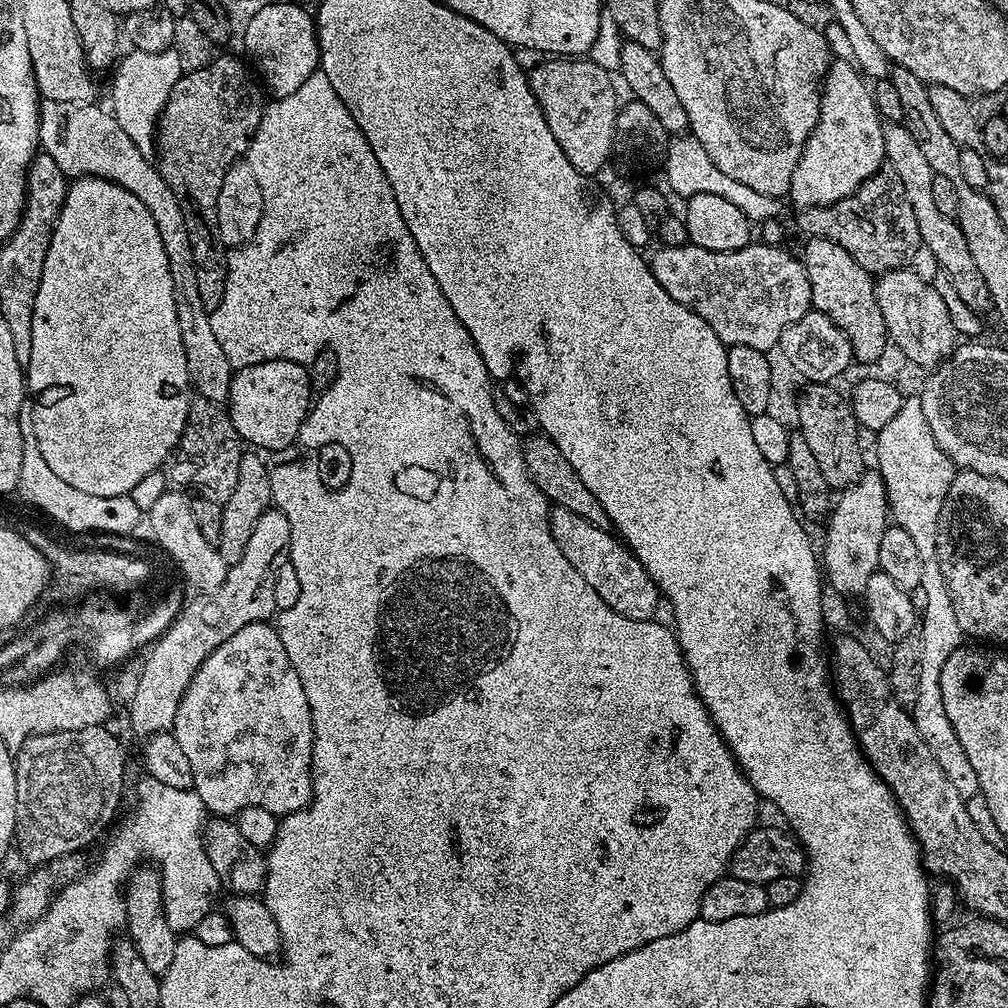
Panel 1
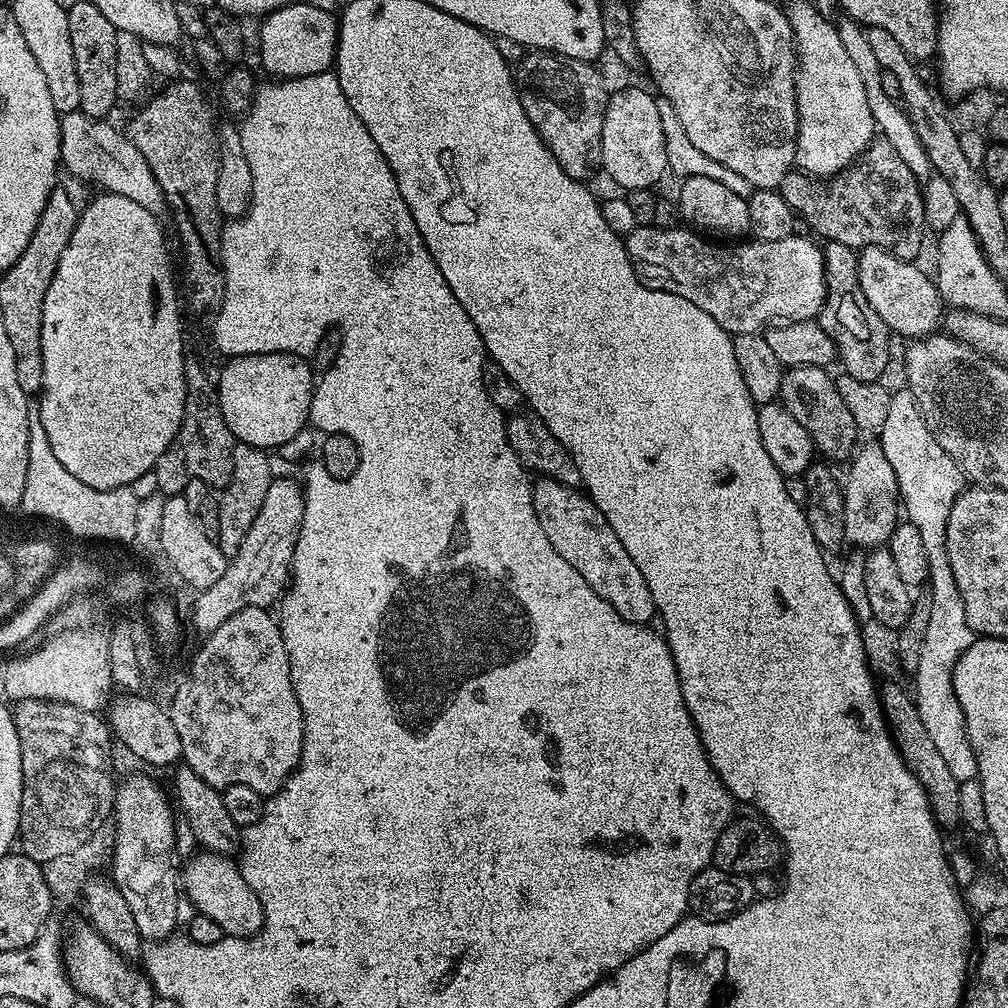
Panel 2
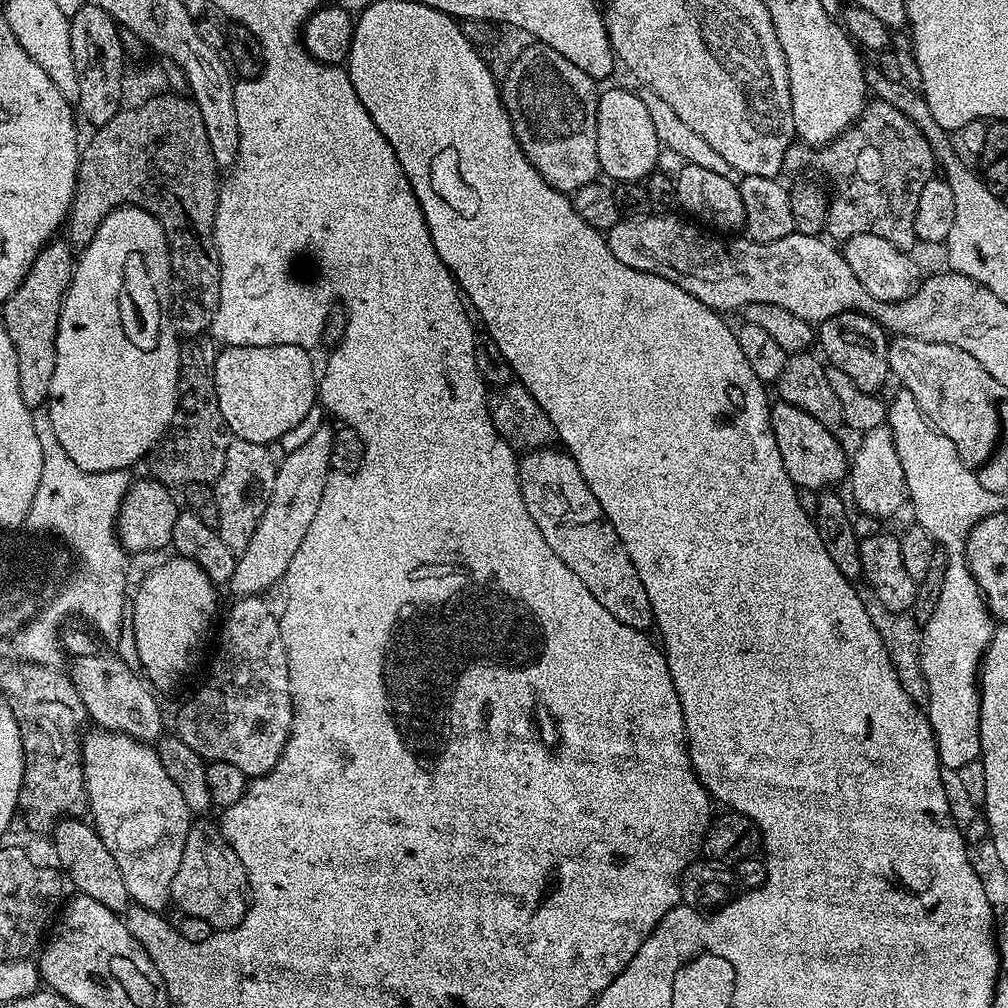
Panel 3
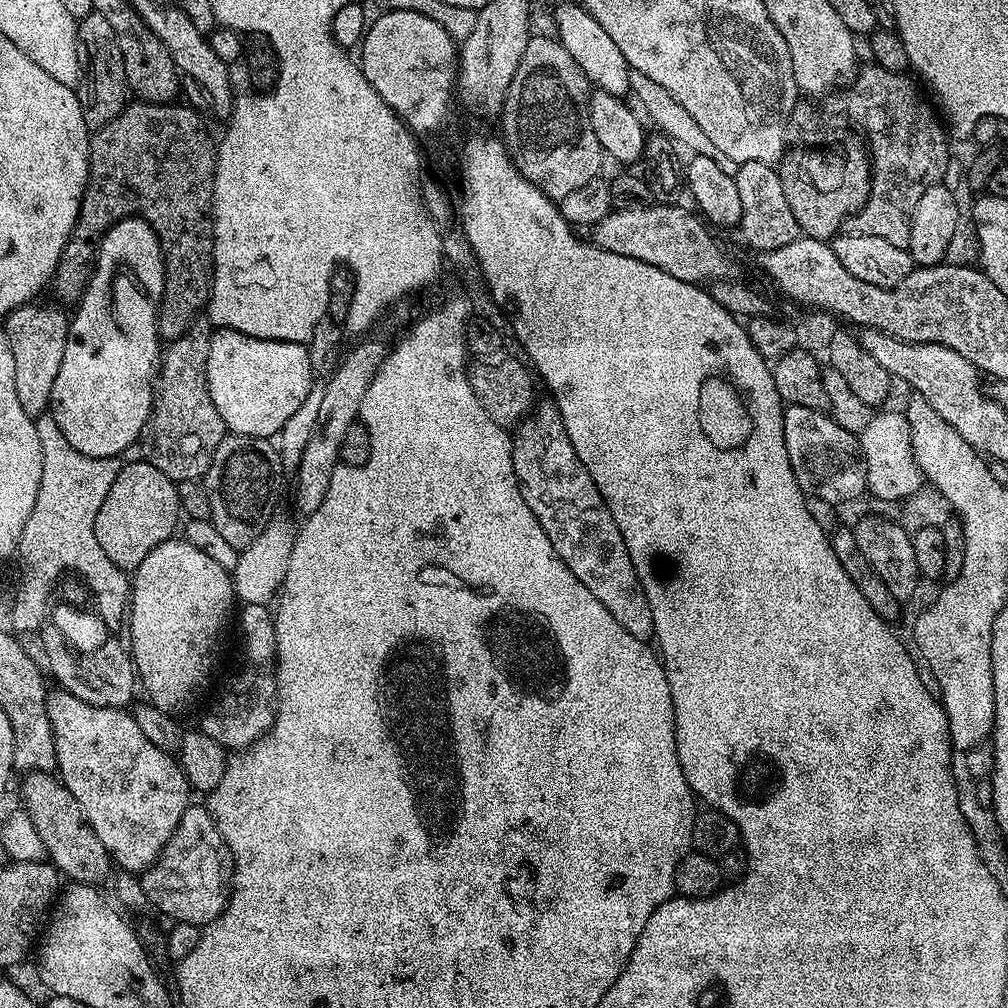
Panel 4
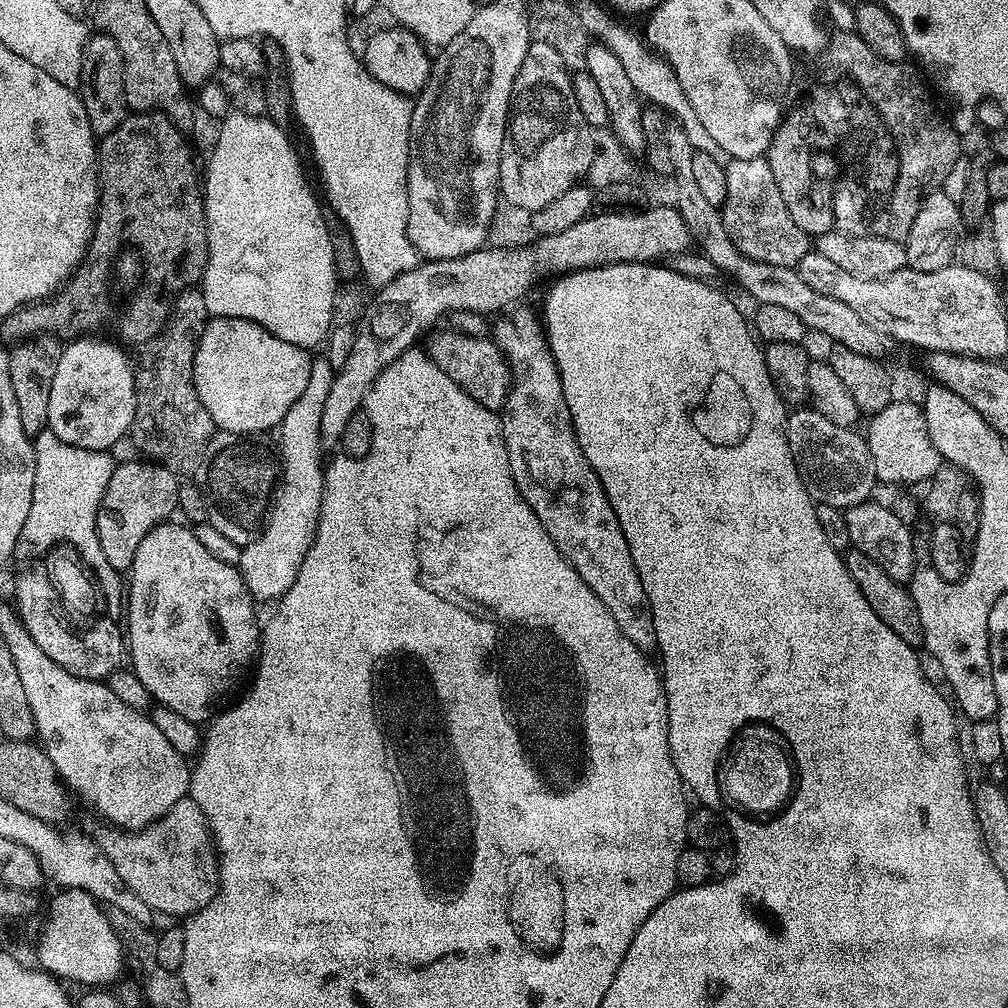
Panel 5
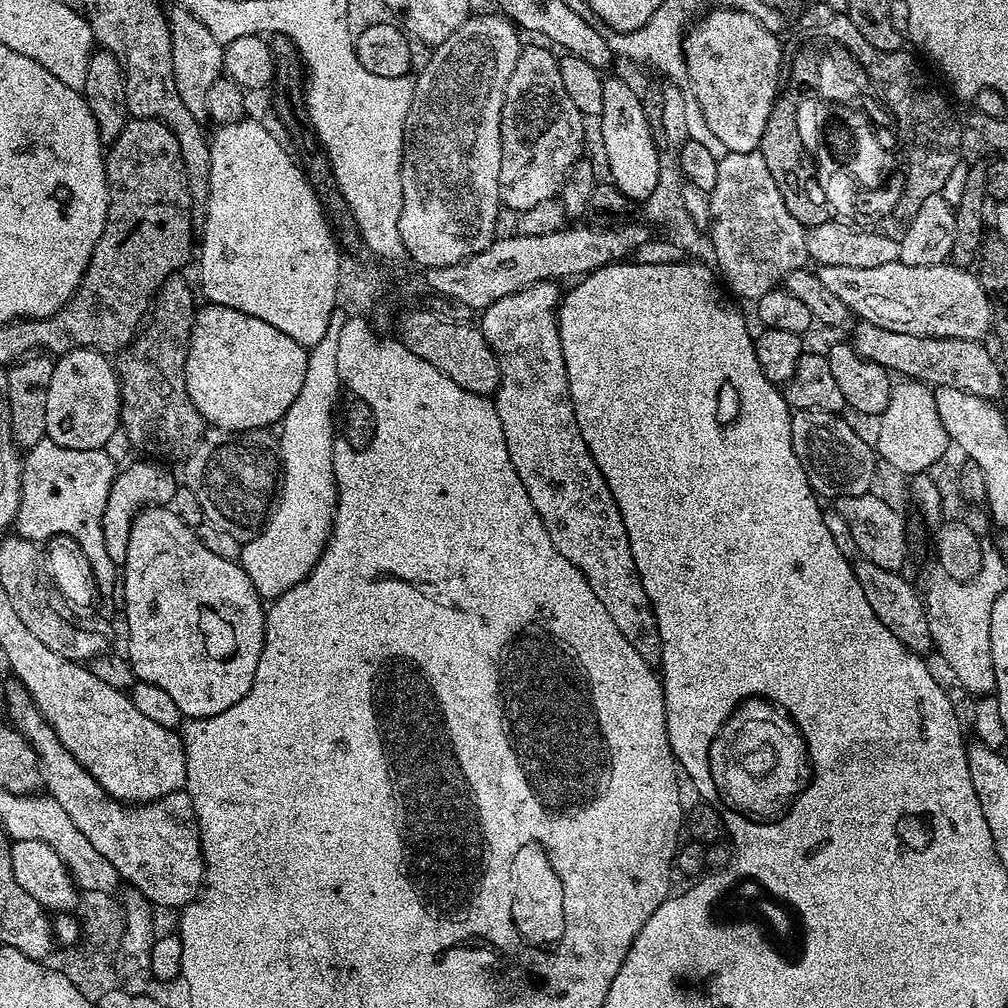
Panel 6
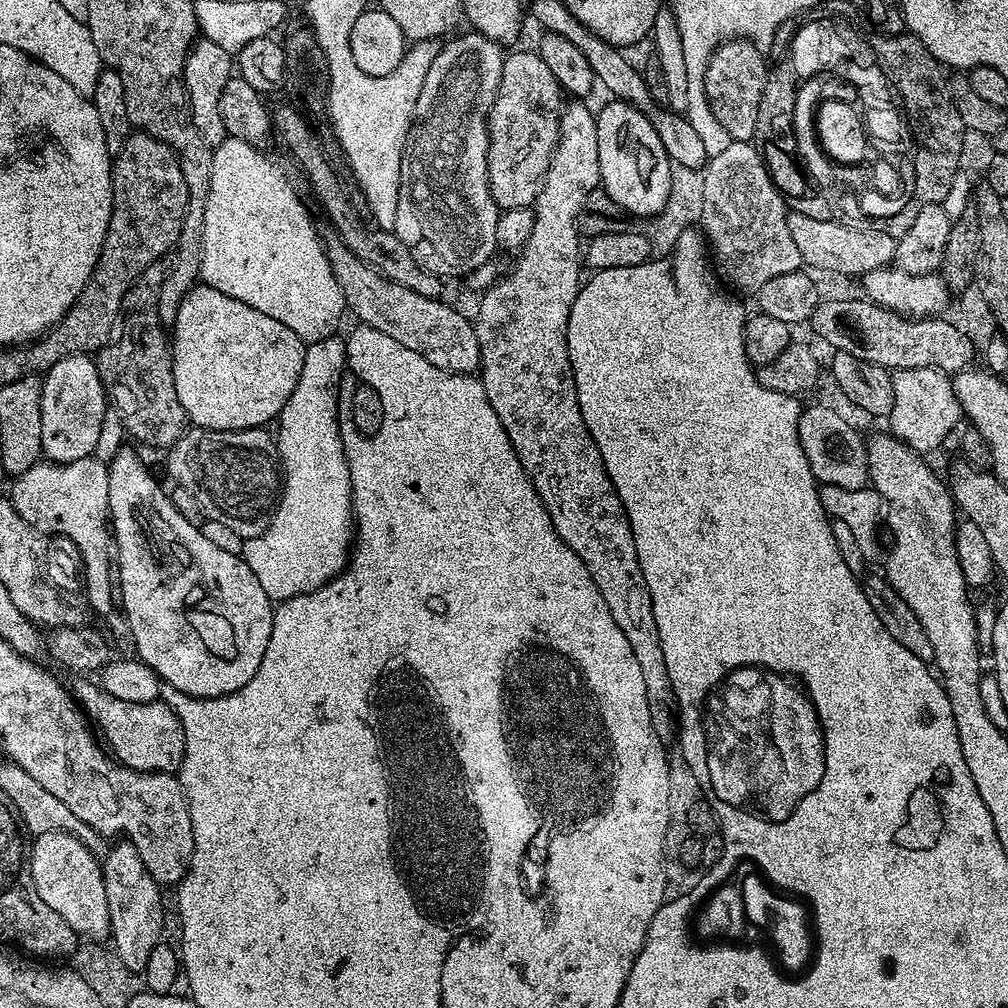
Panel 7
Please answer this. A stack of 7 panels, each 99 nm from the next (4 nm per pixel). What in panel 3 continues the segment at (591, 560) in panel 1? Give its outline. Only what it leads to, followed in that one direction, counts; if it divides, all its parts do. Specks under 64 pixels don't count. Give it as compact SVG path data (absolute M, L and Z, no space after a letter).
M549 446L523 453L518 463L526 510L530 510L530 518L534 518L534 526L542 530L542 538L546 538L550 550L582 578L586 590L590 590L618 622L631 628L651 629L654 621L646 586L642 586L642 578L638 578L638 570L634 570L634 562L630 562L618 530L610 526L602 506L598 506L598 498L590 494L590 486L586 486L586 478L582 478L582 470L578 470L574 458L559 447Z

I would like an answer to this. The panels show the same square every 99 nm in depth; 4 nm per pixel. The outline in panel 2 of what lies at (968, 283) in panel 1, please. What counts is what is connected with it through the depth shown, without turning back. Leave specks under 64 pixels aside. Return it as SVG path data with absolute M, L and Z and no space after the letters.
M841 15L839 19L835 21L836 29L842 38L842 46L845 48L846 54L850 54L854 66L858 66L858 75L862 78L862 86L866 86L870 114L874 118L879 135L886 142L890 142L890 146L894 146L894 150L898 150L898 158L902 158L902 162L906 162L906 166L910 166L910 170L917 180L921 182L927 180L929 176L933 175L932 163L926 158L926 150L922 150L922 142L910 122L908 113L897 100L888 97L883 92L881 68L878 66L878 58L874 58L874 53L870 51L870 45L866 42L864 28L850 16Z

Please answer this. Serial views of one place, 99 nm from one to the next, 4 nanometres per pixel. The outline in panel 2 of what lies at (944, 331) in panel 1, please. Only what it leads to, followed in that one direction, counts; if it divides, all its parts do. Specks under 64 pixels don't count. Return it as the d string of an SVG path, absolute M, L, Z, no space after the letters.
M862 248L856 257L856 273L866 294L866 302L874 306L874 314L882 318L889 333L907 338L931 336L942 324L942 301L935 279L919 268L919 263L903 260L884 248Z

